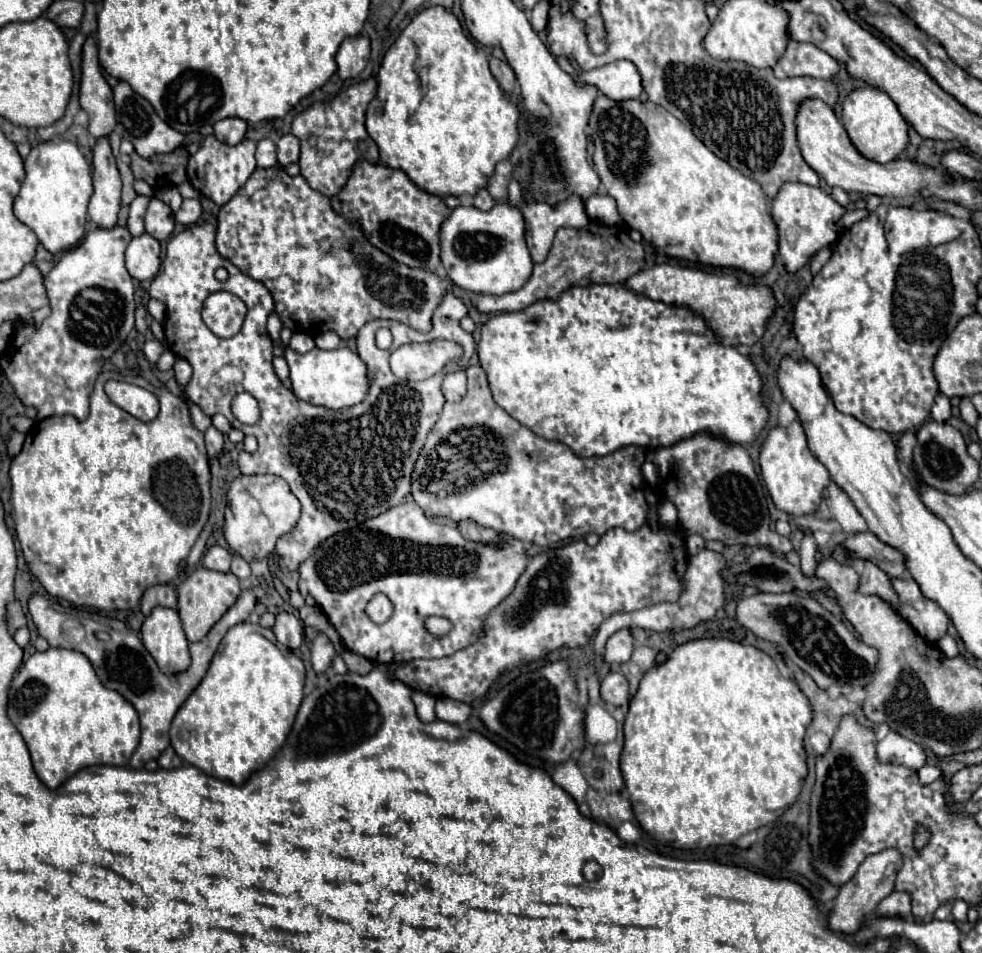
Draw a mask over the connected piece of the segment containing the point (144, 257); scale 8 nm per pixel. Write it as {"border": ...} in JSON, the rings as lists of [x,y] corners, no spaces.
{"border":[[[150,234],[132,238],[126,248],[126,270],[136,280],[152,280],[160,268],[160,244]]]}

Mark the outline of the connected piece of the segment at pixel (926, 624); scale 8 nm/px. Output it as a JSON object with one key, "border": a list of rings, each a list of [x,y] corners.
{"border":[[[894,578],[892,586],[900,598],[900,614],[906,616],[906,620],[910,620],[914,630],[920,634],[926,634],[930,640],[940,640],[946,634],[946,628],[950,624],[950,618],[946,616],[946,612],[934,600],[924,598],[918,584],[914,584],[912,578]]]}

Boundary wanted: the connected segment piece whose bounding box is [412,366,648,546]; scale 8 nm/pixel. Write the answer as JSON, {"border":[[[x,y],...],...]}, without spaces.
{"border":[[[468,366],[466,374],[468,394],[458,404],[446,402],[444,412],[432,426],[412,470],[412,498],[426,516],[450,518],[452,522],[472,520],[484,528],[492,528],[518,540],[534,542],[538,546],[548,546],[558,540],[566,540],[568,536],[582,538],[590,532],[602,536],[611,528],[634,532],[646,522],[648,504],[644,500],[644,492],[640,494],[640,486],[644,486],[640,478],[640,468],[646,458],[644,448],[626,446],[602,458],[578,458],[566,444],[536,436],[530,428],[522,426],[504,408],[500,408],[492,400],[482,366]]]}

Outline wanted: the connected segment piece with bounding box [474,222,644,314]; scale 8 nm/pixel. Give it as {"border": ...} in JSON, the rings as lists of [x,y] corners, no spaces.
{"border":[[[590,222],[584,228],[560,228],[554,236],[552,250],[548,258],[540,264],[534,264],[534,274],[528,278],[528,282],[512,294],[506,296],[490,296],[480,294],[474,300],[474,306],[478,312],[494,314],[494,312],[518,312],[526,306],[530,306],[536,300],[542,298],[558,298],[566,288],[570,286],[586,286],[586,284],[616,284],[624,282],[636,272],[644,268],[644,248],[638,242],[632,242],[630,236],[624,240],[622,230],[616,226],[602,226],[596,222]]]}

